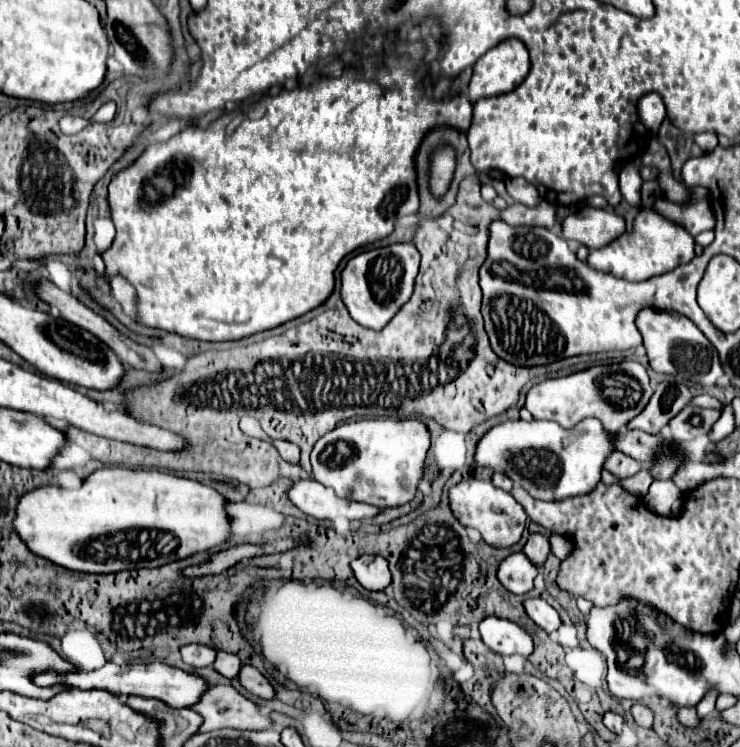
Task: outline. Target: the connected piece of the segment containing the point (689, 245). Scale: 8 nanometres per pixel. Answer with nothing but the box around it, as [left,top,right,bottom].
[588,208,694,281]

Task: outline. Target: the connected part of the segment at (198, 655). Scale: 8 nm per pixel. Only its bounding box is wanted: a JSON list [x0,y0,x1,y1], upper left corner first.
[180,645,216,669]

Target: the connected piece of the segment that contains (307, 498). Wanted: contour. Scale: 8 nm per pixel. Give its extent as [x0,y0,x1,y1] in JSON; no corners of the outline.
[288,481,384,521]

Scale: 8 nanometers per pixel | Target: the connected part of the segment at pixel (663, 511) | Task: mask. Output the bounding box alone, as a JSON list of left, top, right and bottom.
[644,481,682,515]

